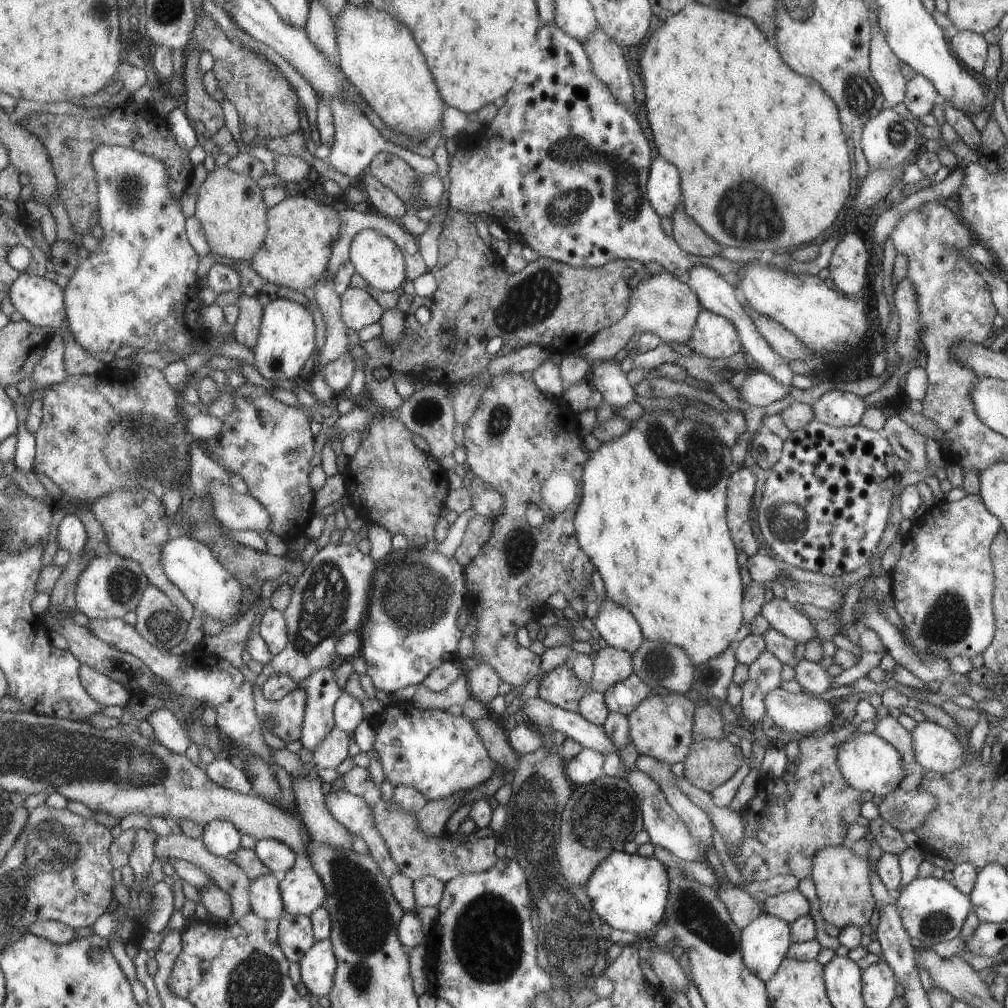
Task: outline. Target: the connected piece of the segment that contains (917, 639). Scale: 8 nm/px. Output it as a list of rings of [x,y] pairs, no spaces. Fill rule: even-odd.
[[[978,494],[966,495],[957,502],[937,502],[922,517],[905,526],[901,556],[888,575],[895,610],[905,625],[903,636],[915,650],[947,662],[955,656],[970,659],[991,644],[995,628],[990,545],[1001,530],[1002,522],[986,509]]]

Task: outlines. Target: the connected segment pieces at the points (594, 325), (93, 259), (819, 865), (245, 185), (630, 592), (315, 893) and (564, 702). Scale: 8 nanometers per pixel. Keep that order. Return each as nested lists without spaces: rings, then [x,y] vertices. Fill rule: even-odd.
[[[449,207],[438,238],[438,259],[431,269],[436,276],[438,289],[431,298],[415,296],[411,312],[405,315],[403,337],[391,351],[393,358],[389,367],[410,377],[427,366],[433,380],[439,379],[443,386],[449,388],[459,381],[472,381],[495,357],[527,345],[541,345],[559,354],[575,353],[599,331],[623,318],[636,284],[650,276],[645,269],[643,263],[635,259],[615,259],[603,267],[573,268],[565,263],[540,257],[528,263],[519,273],[509,274],[505,271],[499,254],[491,250],[483,240],[477,223],[473,224],[466,212]],[[421,306],[427,307],[431,312],[430,321],[424,325],[419,324],[415,318],[415,310],[419,310]],[[446,325],[458,330],[458,337],[452,349],[442,349],[437,340]],[[495,336],[502,338],[502,347],[491,354],[487,350],[487,344]]]
[[[101,145],[94,152],[93,162],[96,177],[98,180],[98,195],[100,205],[100,226],[103,228],[103,236],[99,240],[99,246],[90,252],[90,255],[84,259],[79,265],[75,274],[69,279],[65,288],[67,320],[70,330],[73,332],[76,341],[82,344],[89,352],[100,356],[100,352],[111,352],[119,350],[121,346],[130,346],[131,348],[142,348],[147,351],[157,351],[166,355],[170,350],[181,354],[181,360],[189,354],[193,354],[196,345],[201,342],[208,341],[209,330],[205,330],[200,319],[202,318],[202,310],[204,304],[199,299],[199,260],[200,254],[191,244],[189,235],[187,234],[187,216],[181,211],[181,202],[174,197],[170,183],[172,176],[166,167],[166,164],[156,156],[148,155],[143,151],[136,151],[134,148],[123,145]]]
[[[827,846],[819,848],[815,854],[812,869],[809,878],[814,883],[819,913],[824,922],[832,924],[837,930],[846,926],[861,928],[869,922],[873,898],[865,858],[857,856],[848,846]]]
[[[229,164],[214,167],[208,173],[205,182],[200,186],[197,194],[195,214],[201,220],[206,230],[208,243],[212,252],[235,260],[248,260],[251,262],[253,255],[261,248],[269,230],[268,212],[270,208],[264,199],[264,190],[254,178],[235,172]]]
[[[643,409],[641,416],[634,422],[630,422],[630,427],[623,434],[600,443],[598,448],[589,453],[589,460],[583,466],[581,494],[578,509],[575,512],[575,536],[579,548],[589,556],[595,571],[603,580],[606,598],[619,604],[634,616],[642,630],[643,639],[681,648],[687,660],[694,666],[701,665],[725,651],[731,640],[735,638],[735,632],[741,626],[741,618],[743,618],[741,614],[743,584],[739,580],[740,566],[735,562],[735,546],[729,538],[728,525],[725,524],[725,482],[728,482],[727,478],[730,478],[737,468],[731,459],[730,449],[718,439],[714,428],[701,421],[683,417],[681,411]]]
[[[311,865],[309,868],[293,868],[280,882],[285,913],[309,915],[323,907],[329,892],[323,878]]]
[[[566,662],[553,668],[551,674],[547,674],[541,680],[539,697],[551,702],[551,704],[562,710],[576,713],[579,700],[589,691],[589,687],[581,684],[575,678],[575,672],[571,669],[571,664]]]

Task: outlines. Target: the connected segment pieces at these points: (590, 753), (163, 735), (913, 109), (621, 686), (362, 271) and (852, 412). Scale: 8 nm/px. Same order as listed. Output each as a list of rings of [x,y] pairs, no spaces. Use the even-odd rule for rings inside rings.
[[[583,747],[564,766],[564,773],[573,788],[576,786],[585,786],[585,784],[593,782],[602,775],[602,766],[603,757],[601,753]]]
[[[155,710],[148,718],[153,726],[156,739],[163,742],[173,752],[185,755],[193,738],[187,734],[187,728],[177,720],[177,716],[171,710]]]
[[[916,73],[911,80],[906,82],[903,104],[913,117],[923,118],[925,114],[932,113],[933,102],[937,94],[934,84]]]
[[[635,674],[627,676],[627,679],[611,686],[602,696],[608,711],[619,712],[623,716],[628,716],[650,694],[654,693],[651,686],[643,684]]]
[[[363,229],[353,239],[349,248],[349,255],[352,263],[356,266],[356,272],[367,284],[381,292],[397,290],[408,279],[406,256],[402,248],[399,248],[399,245],[384,232],[375,229]]]
[[[831,389],[822,394],[811,406],[816,421],[830,427],[850,427],[857,425],[865,406],[852,393]]]

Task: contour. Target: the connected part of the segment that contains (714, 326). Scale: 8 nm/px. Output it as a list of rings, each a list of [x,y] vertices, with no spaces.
[[[703,309],[698,316],[696,326],[692,329],[692,336],[685,345],[695,354],[708,359],[724,359],[742,350],[741,340],[734,324],[730,320],[725,322],[725,317],[707,309]]]

